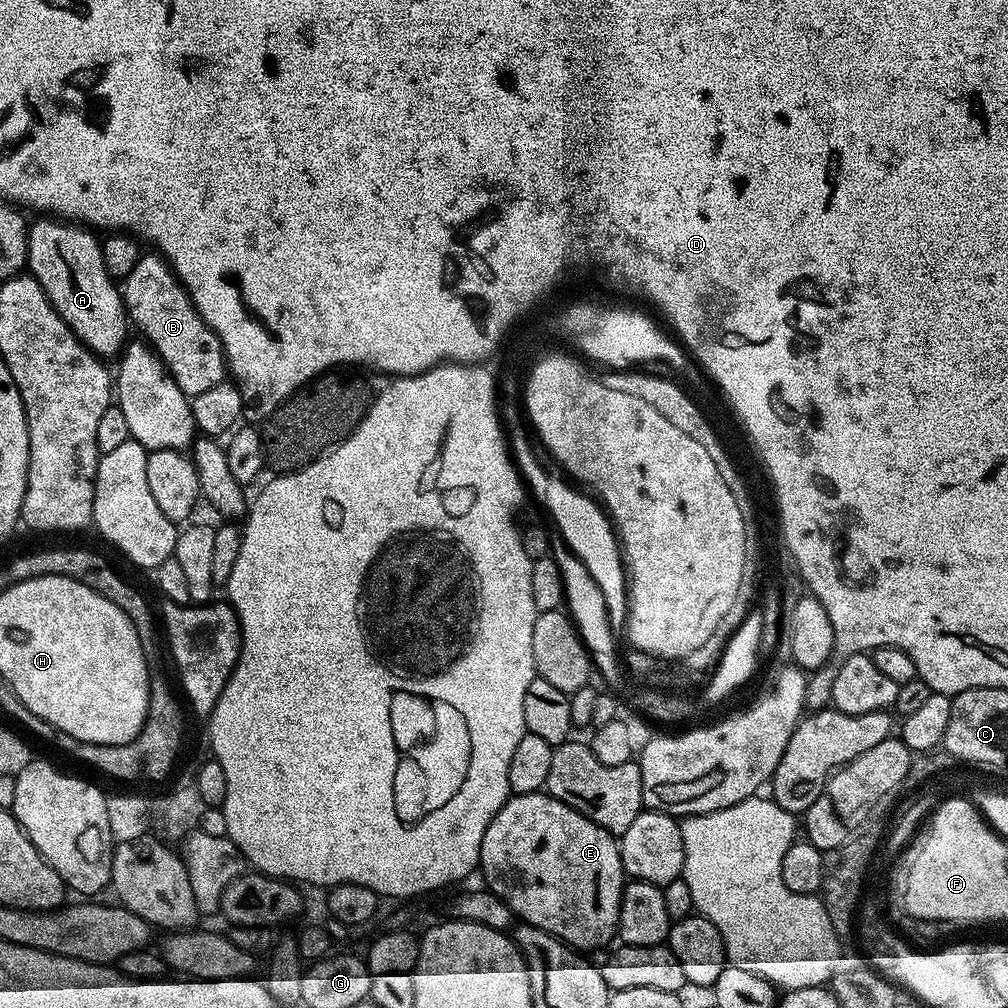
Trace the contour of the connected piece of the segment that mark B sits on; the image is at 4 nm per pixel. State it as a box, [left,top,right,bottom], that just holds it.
[122,254,226,397]

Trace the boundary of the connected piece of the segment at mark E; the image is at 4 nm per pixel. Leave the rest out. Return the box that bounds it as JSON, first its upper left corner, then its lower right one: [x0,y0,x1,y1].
[478,791,626,949]

